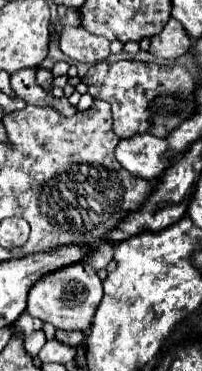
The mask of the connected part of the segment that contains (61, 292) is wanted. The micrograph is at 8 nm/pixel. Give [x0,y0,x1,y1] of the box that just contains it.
[27,263,103,333]

